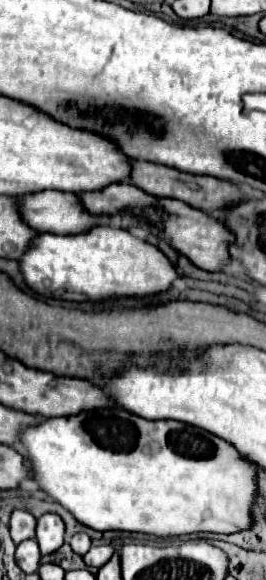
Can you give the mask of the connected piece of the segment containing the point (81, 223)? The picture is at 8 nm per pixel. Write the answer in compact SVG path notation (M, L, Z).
M27 193L17 199L17 211L37 233L53 231L57 235L67 235L69 231L85 231L85 227L93 225L93 217L85 215L81 207L77 207L75 193Z

